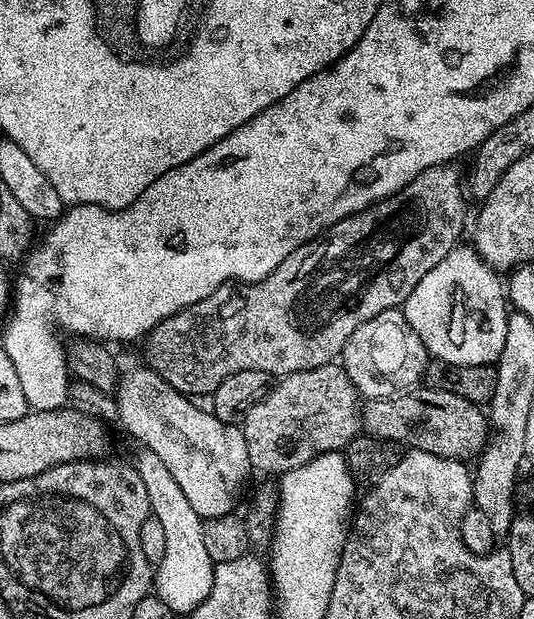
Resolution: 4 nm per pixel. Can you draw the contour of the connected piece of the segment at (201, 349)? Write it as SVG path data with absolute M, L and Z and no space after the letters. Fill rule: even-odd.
M453 163L437 164L420 174L416 174L416 178L412 178L412 182L408 182L408 186L404 186L404 190L384 198L380 203L373 204L362 212L357 212L340 222L336 222L315 240L309 240L304 246L292 250L292 254L288 254L288 258L284 258L284 262L280 262L280 266L276 266L276 270L272 270L272 274L268 274L268 278L255 284L239 284L237 282L221 284L216 291L208 294L208 298L164 318L164 322L157 324L145 337L145 363L175 390L191 398L209 397L216 390L216 386L220 382L224 382L224 378L228 378L228 374L240 374L240 370L264 370L271 378L281 378L293 372L303 372L304 370L312 370L316 366L335 363L341 357L348 338L352 338L352 330L356 330L364 322L368 322L368 318L376 318L376 314L384 314L384 310L402 308L408 294L412 294L412 290L416 290L416 282L420 282L420 278L424 278L424 274L428 274L428 270L432 270L432 266L436 266L436 262L442 261L444 254L448 254L448 250L455 248L463 239L462 223L466 220L466 204L462 201L464 176L463 173L461 176L454 167Z

